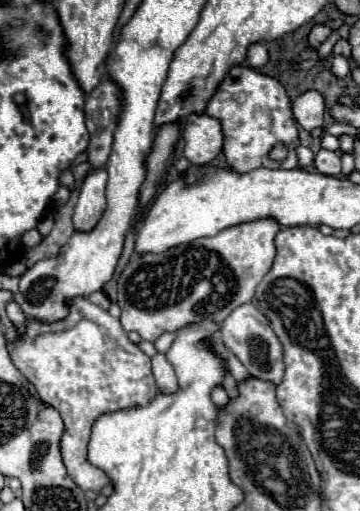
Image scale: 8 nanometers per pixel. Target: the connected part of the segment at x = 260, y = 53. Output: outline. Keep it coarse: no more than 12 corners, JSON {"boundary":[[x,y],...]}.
{"boundary":[[261,43],[247,49],[247,65],[263,67],[267,63],[267,49]]}

